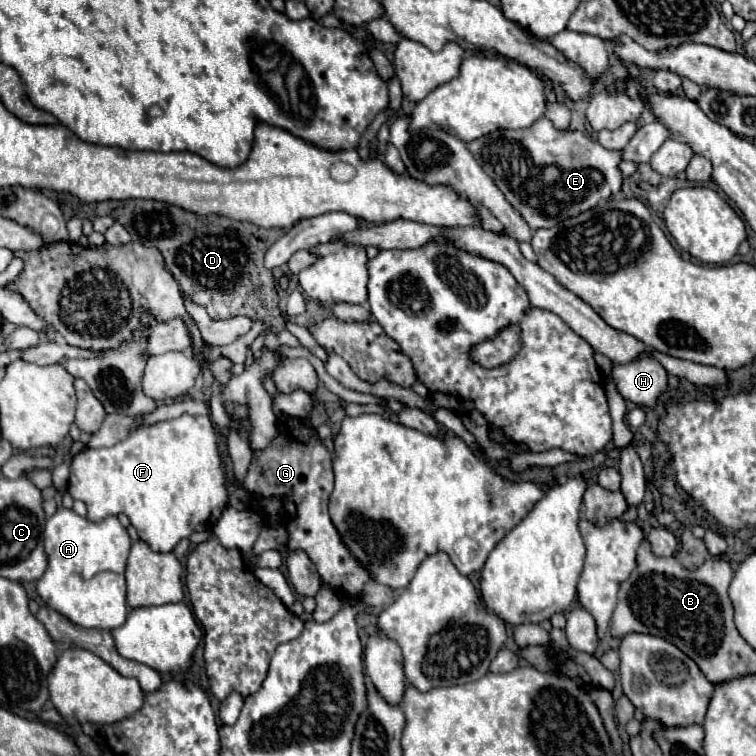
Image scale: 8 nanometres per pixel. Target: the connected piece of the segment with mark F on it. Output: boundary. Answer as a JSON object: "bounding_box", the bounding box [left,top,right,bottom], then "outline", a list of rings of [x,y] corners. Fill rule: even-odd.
{"bounding_box":[72,415,228,553],"outline":[[[180,415],[172,421],[162,421],[146,429],[130,433],[128,439],[104,447],[90,449],[86,447],[72,461],[72,499],[86,503],[88,521],[104,521],[106,517],[126,513],[132,525],[136,527],[140,539],[156,553],[170,553],[176,543],[188,537],[192,531],[212,531],[222,509],[228,503],[226,493],[226,471],[218,453],[218,437],[212,427],[210,417],[206,415]]]}

